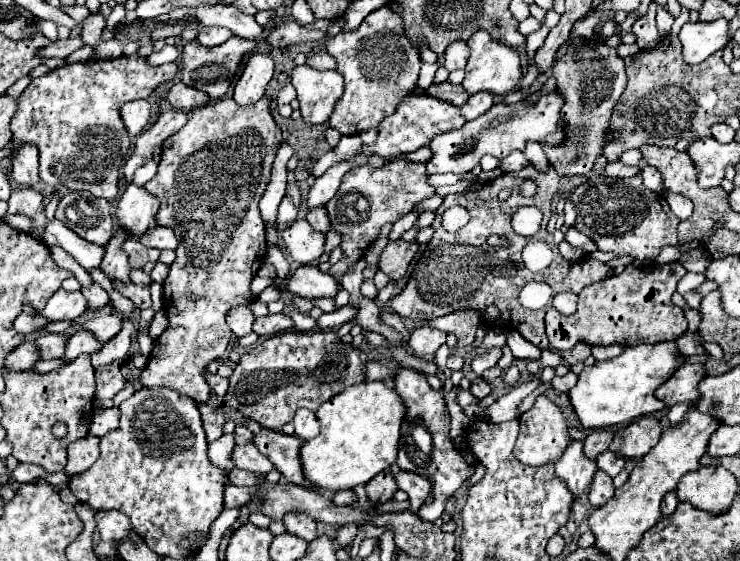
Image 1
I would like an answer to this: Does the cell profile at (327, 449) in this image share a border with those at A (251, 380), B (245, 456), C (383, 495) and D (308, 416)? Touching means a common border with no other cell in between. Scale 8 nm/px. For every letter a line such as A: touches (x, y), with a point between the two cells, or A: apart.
A: touches (339, 393)
B: apart
C: touches (377, 474)
D: touches (319, 427)

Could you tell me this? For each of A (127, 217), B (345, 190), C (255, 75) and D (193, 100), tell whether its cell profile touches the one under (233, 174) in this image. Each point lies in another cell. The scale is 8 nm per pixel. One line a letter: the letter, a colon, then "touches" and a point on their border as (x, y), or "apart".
A: touches (155, 197)
B: apart
C: touches (249, 104)
D: touches (199, 106)

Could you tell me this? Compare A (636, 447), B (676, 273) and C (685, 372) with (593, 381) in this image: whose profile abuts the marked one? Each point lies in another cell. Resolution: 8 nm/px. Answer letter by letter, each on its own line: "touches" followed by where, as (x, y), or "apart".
A: touches (640, 417)
B: touches (649, 343)
C: touches (663, 384)

